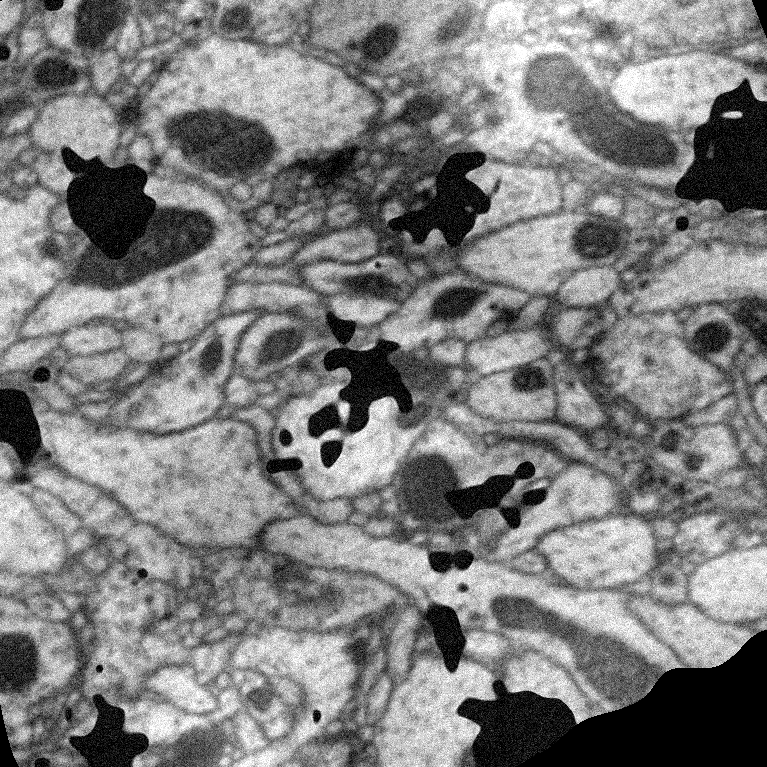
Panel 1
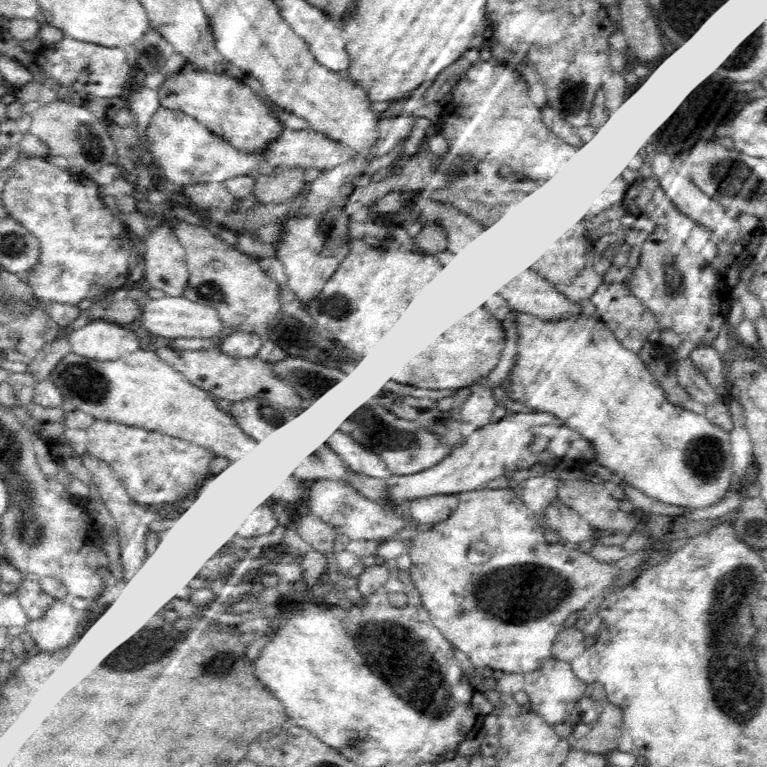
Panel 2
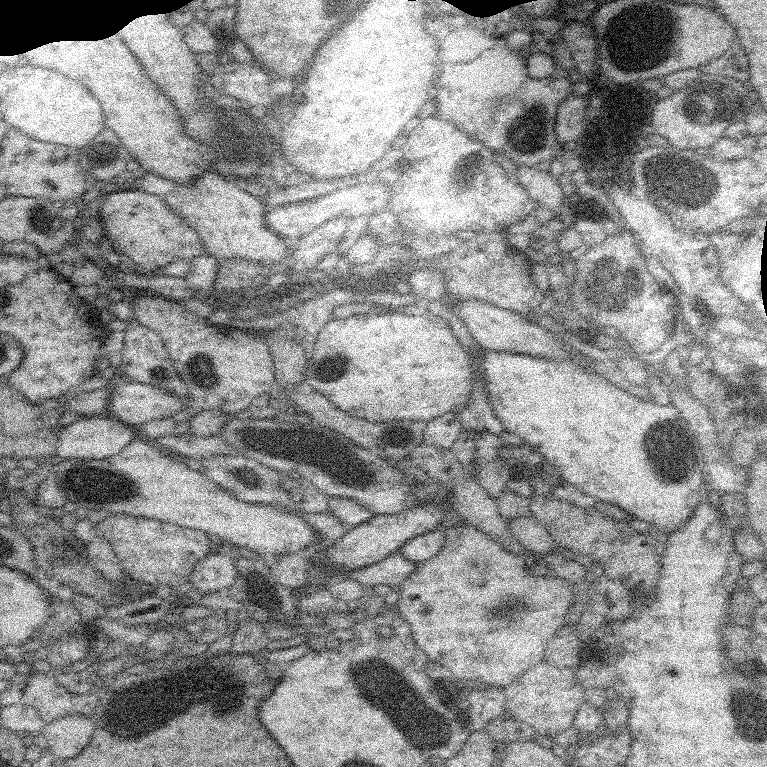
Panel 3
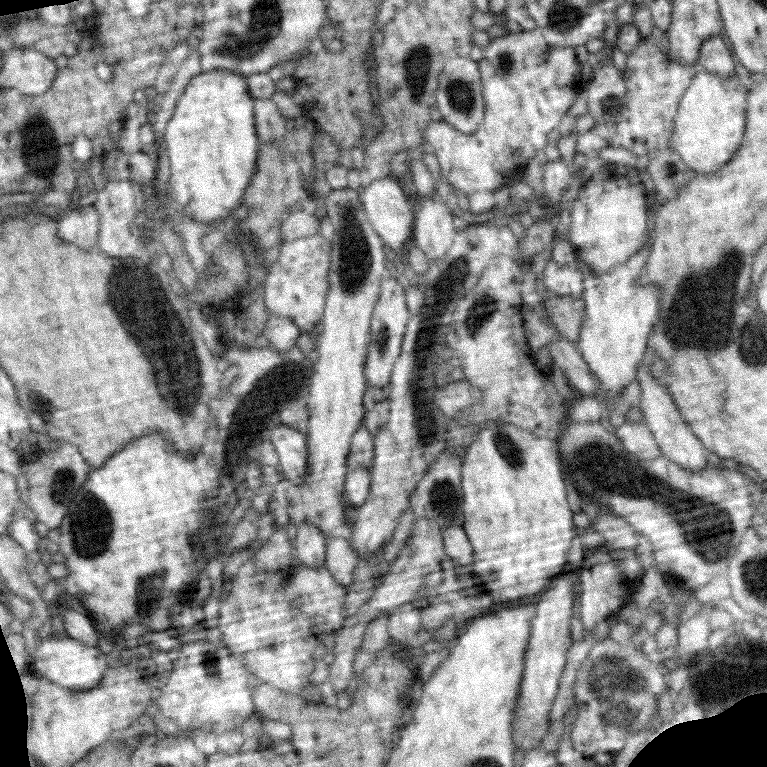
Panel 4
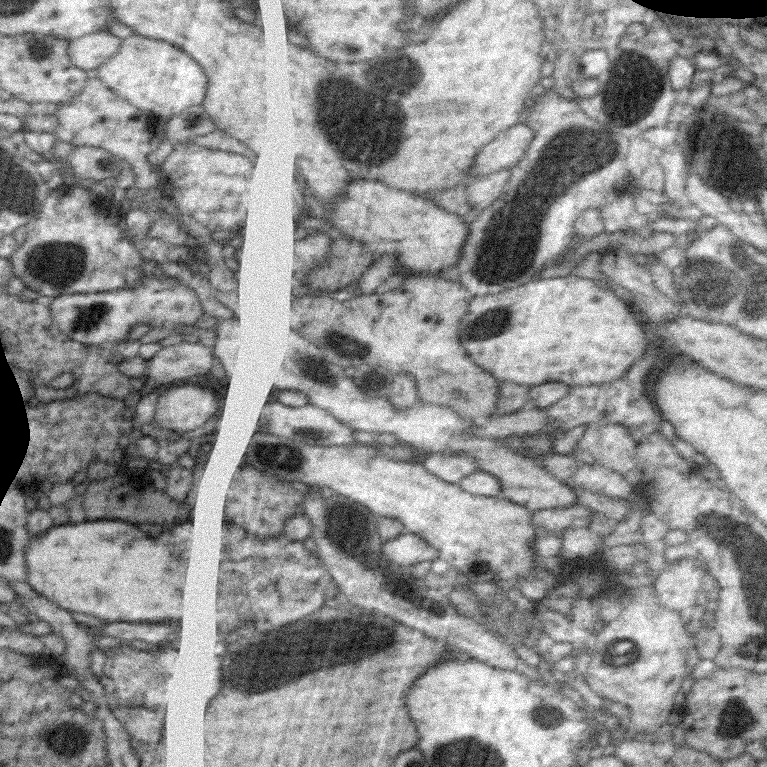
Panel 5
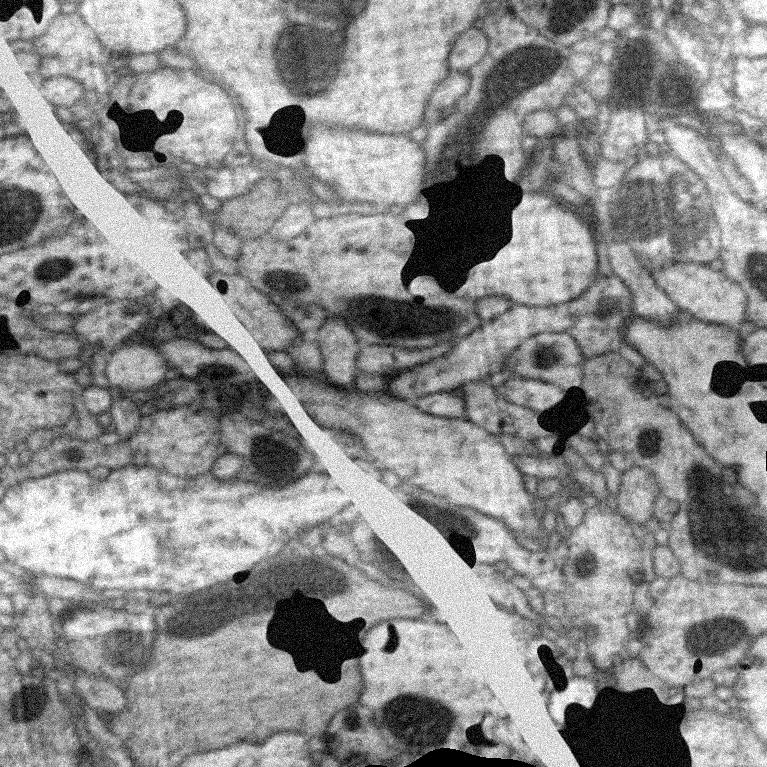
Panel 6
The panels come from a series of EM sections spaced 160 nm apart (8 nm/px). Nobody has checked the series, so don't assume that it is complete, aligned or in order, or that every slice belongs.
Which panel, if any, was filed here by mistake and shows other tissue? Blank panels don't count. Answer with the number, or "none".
none

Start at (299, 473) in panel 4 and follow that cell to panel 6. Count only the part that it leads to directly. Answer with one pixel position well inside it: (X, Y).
(136, 529)

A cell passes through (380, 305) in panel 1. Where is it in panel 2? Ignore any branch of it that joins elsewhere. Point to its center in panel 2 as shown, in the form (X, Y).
(356, 457)

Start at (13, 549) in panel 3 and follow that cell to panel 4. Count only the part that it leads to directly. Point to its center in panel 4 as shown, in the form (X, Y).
(269, 126)

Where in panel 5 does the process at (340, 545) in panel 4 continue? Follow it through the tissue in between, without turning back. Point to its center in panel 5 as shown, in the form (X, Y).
(576, 518)

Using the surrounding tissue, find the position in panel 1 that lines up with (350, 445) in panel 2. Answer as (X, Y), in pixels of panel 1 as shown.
(347, 311)

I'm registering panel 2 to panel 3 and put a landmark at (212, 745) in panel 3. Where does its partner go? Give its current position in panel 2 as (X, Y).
(213, 689)

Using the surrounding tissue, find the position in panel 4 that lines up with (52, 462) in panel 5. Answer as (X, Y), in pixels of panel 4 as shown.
(311, 92)

